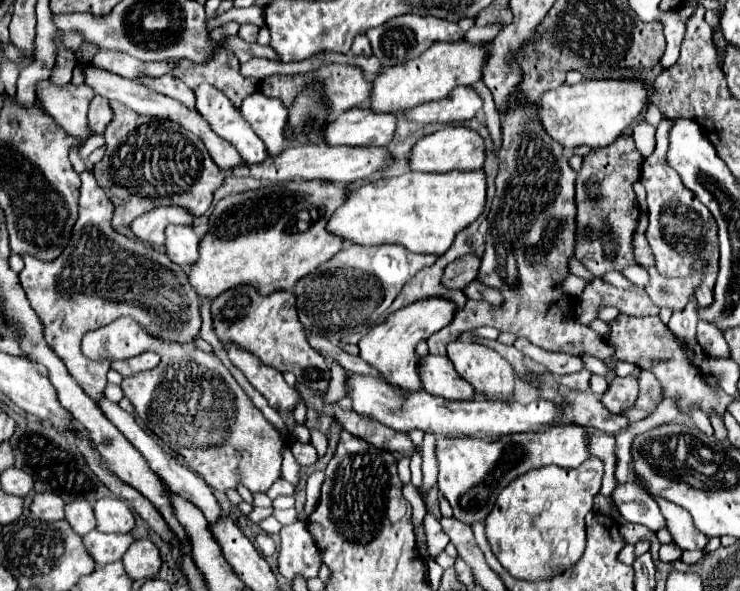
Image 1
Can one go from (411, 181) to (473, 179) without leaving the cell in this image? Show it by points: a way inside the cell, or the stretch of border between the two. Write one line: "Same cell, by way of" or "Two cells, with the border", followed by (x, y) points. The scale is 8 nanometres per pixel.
Same cell, by way of (442, 182)

